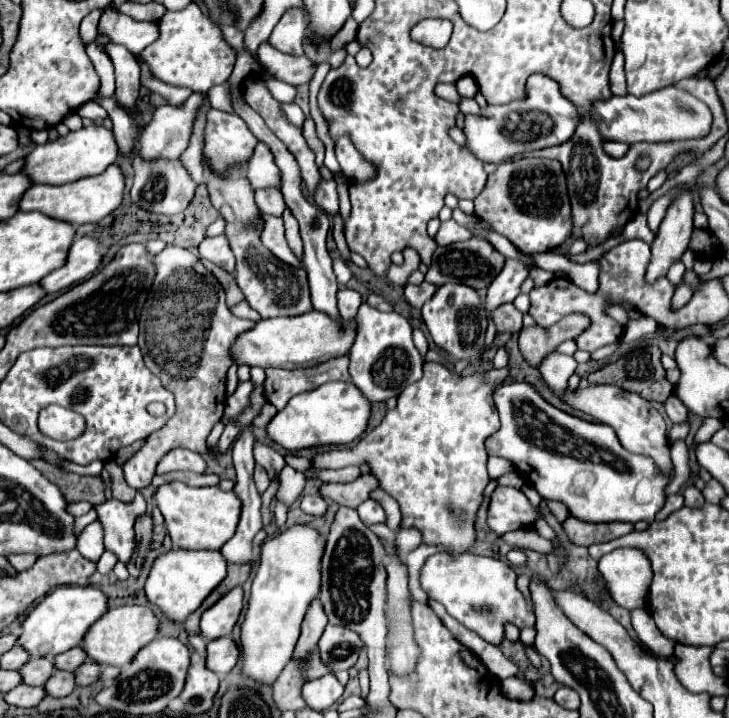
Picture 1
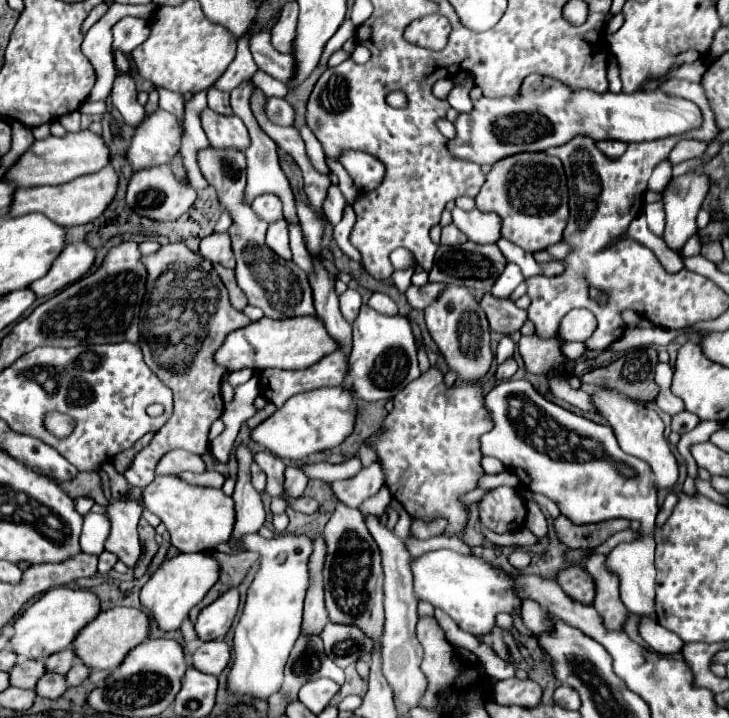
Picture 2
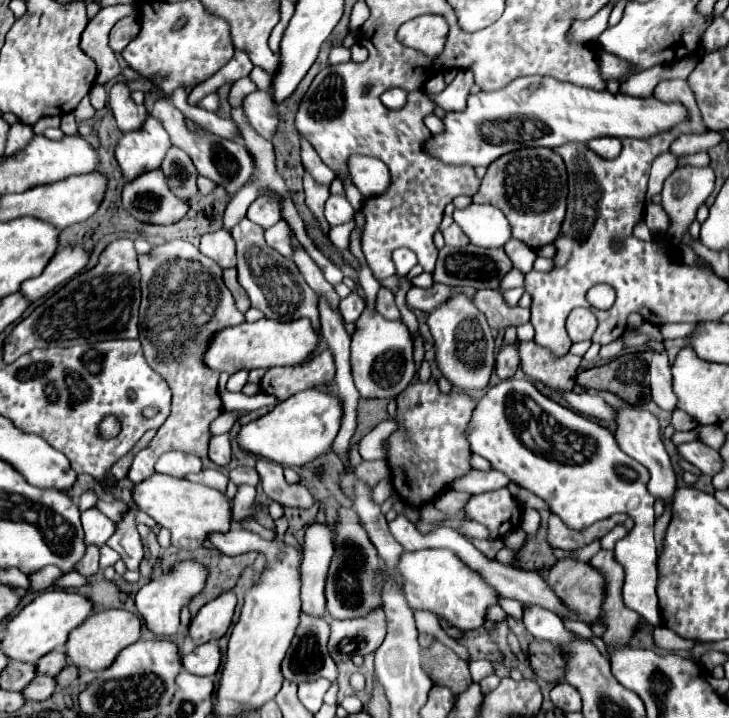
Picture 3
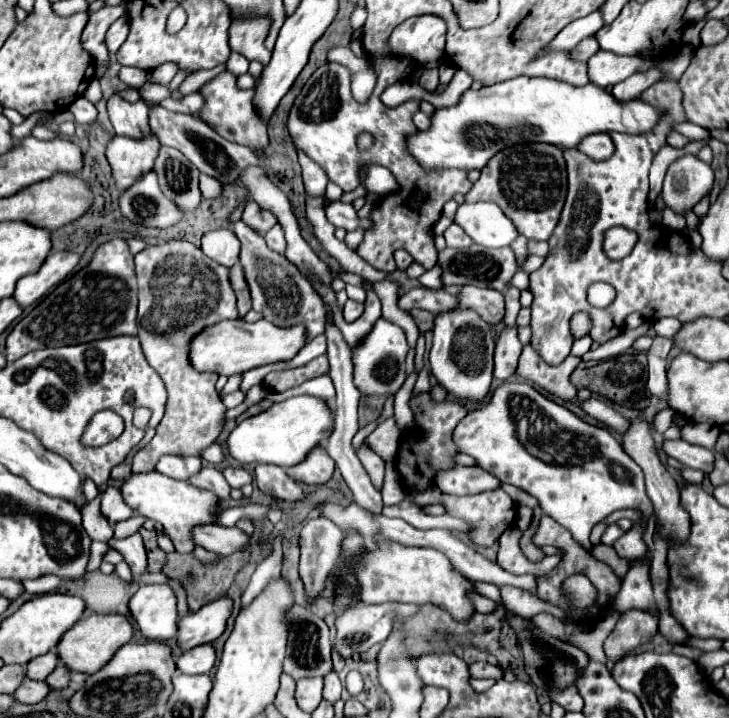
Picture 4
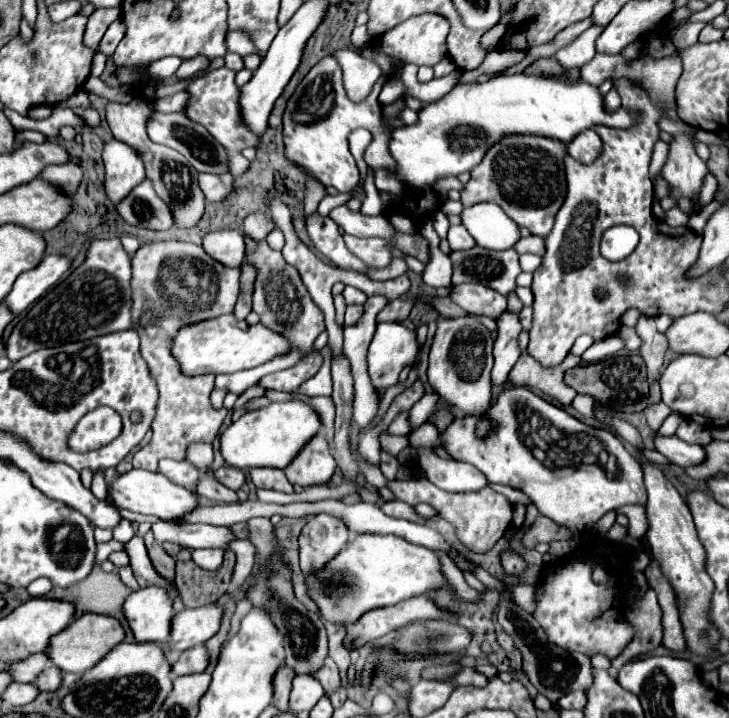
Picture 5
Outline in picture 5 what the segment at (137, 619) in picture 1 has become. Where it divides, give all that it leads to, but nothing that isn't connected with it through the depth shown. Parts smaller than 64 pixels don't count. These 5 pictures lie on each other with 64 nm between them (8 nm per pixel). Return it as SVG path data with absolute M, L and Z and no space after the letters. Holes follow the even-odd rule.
M88 612L88 614L82 614L80 618L76 618L60 634L50 638L50 644L46 648L46 656L62 672L84 674L88 668L96 666L96 662L100 662L100 658L104 658L106 652L110 648L114 648L122 638L124 638L124 630L116 618Z

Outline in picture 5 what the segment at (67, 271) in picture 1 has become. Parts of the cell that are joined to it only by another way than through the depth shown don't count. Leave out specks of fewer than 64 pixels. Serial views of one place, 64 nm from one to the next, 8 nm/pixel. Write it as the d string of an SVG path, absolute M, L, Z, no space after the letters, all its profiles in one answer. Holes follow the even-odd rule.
M44 256L36 268L24 272L14 282L12 292L2 300L2 304L12 314L24 312L28 306L32 306L38 298L42 298L58 284L60 276L70 268L70 264L72 260L64 256Z

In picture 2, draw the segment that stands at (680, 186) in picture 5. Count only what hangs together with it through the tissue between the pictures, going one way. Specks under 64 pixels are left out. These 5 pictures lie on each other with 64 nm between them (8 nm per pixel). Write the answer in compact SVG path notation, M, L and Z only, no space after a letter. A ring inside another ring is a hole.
M686 172L672 178L662 194L666 210L664 240L672 250L682 250L684 242L696 234L696 214L710 192L710 176L704 172Z

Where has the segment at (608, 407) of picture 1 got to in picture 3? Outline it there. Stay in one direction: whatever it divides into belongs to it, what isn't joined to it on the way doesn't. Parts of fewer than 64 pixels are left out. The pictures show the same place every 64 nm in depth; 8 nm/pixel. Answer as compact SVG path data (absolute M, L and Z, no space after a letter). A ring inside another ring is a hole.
M624 408L618 410L618 446L636 462L640 462L648 472L650 472L650 480L648 480L648 492L656 498L662 500L664 506L670 506L674 500L674 492L676 492L676 472L674 466L664 450L664 444L660 440L660 424L656 420L654 414L650 414L648 410L634 410L634 408Z

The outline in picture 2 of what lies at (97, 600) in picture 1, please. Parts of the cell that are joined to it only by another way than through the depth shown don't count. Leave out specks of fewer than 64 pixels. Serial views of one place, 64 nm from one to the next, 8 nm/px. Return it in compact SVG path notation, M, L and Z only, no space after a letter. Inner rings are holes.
M64 586L44 592L24 614L14 622L10 650L30 660L46 660L50 654L68 648L74 636L100 612L98 598L88 590L70 590Z

